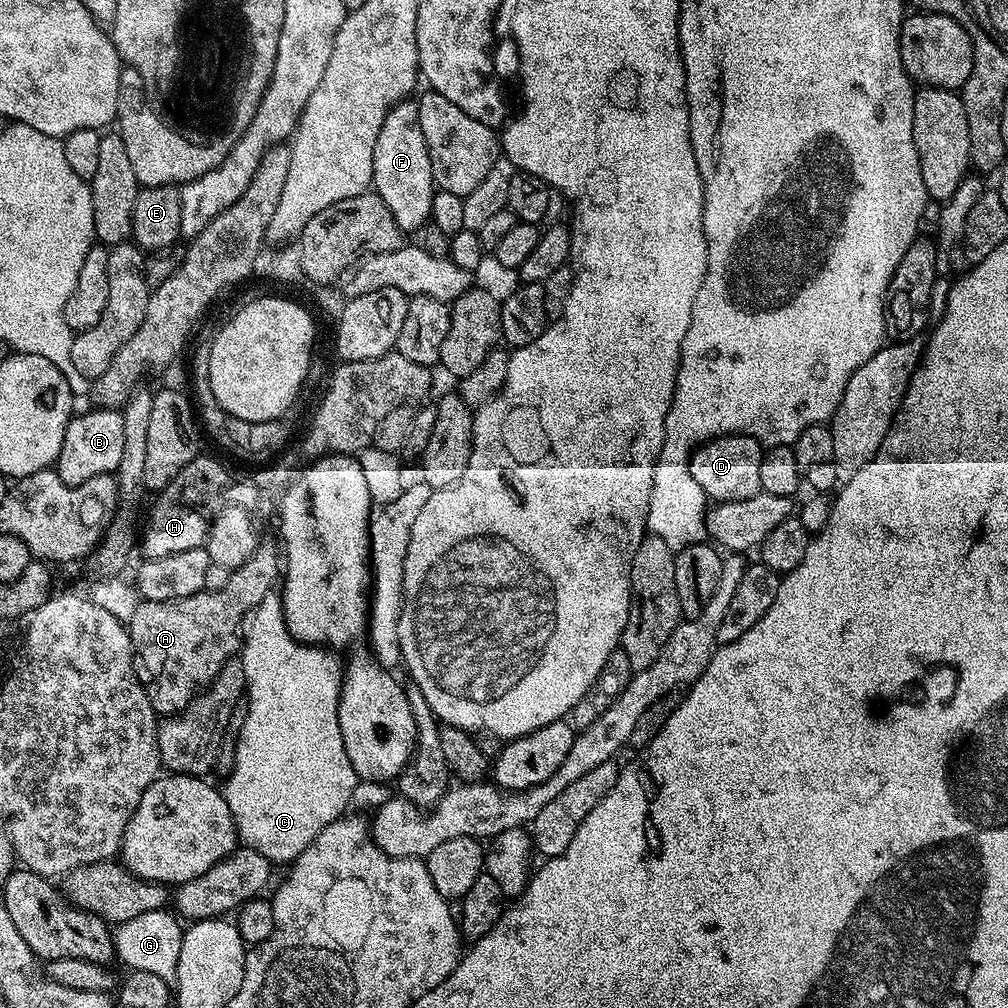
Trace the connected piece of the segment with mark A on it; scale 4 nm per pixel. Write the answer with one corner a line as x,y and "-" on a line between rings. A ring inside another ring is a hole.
257,543
252,556
247,558
243,565
235,569
229,575
226,586
222,590
202,591
198,594
190,594
190,598
178,598
170,602
154,602
141,599
140,605
134,610
134,618
126,621
126,627
132,639
133,653
138,657
139,663
148,668
160,680
150,684
148,697
152,703
157,717
167,718
183,712
185,706
193,700
198,693
207,688
216,675
224,668
224,663
233,659
242,647
240,623
243,616
266,594
273,591
275,582
282,572
282,552
279,547
272,544

